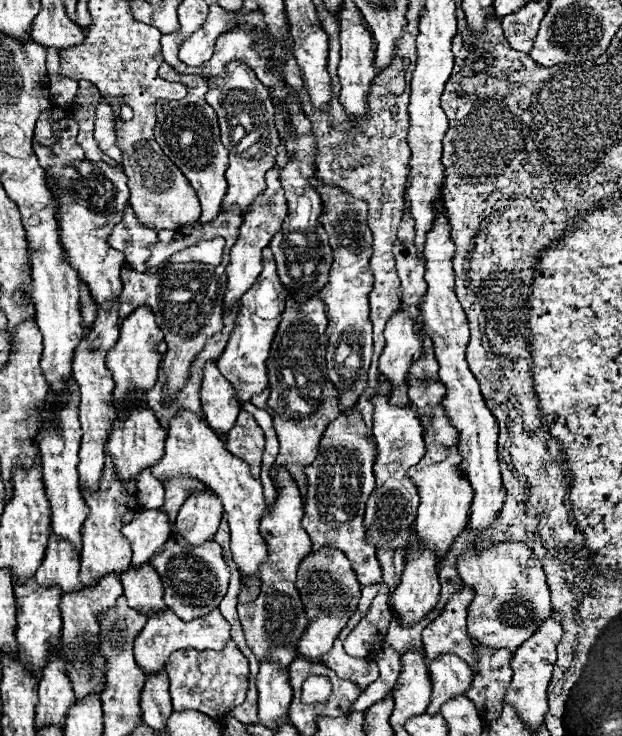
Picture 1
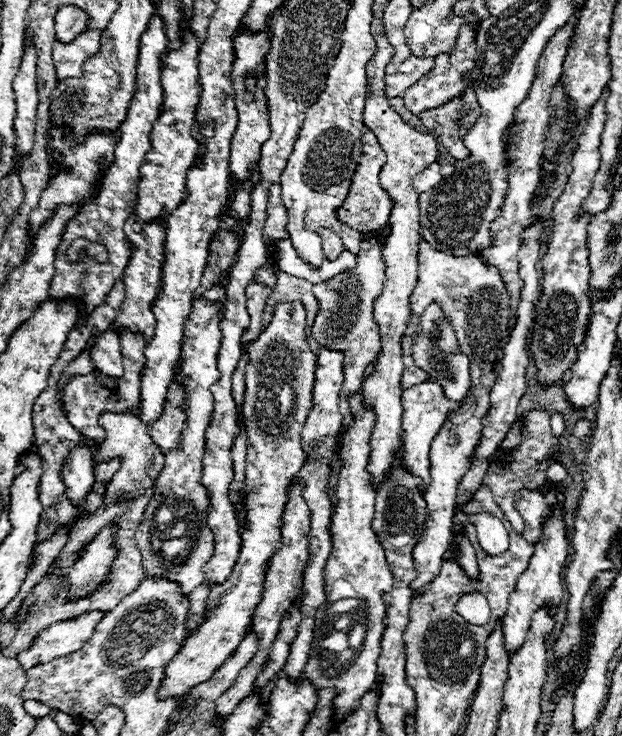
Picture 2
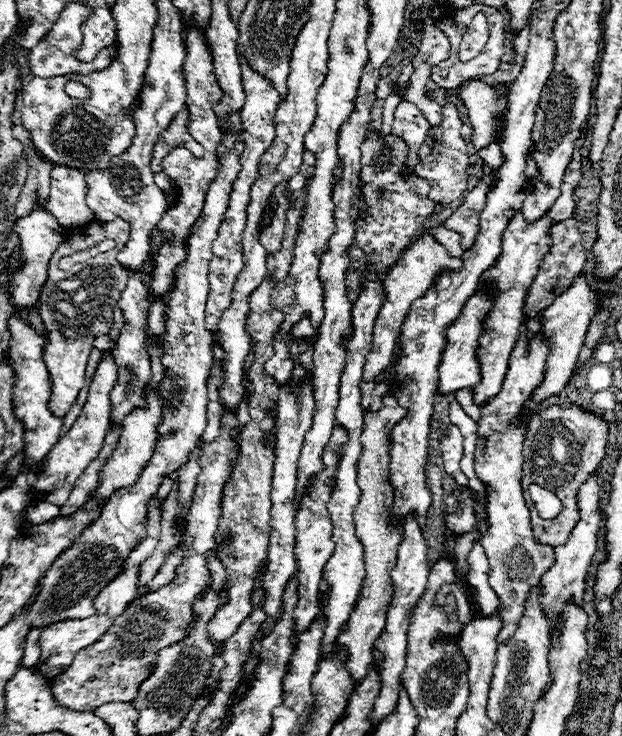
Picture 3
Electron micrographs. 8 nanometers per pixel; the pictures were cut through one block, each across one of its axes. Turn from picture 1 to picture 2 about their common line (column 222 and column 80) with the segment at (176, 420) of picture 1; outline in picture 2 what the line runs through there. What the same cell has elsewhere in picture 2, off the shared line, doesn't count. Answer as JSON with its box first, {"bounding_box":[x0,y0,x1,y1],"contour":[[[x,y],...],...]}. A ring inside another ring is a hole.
{"bounding_box":[62,442,94,508],"contour":[[[80,442],[72,452],[66,464],[62,466],[62,482],[66,486],[66,496],[72,500],[72,504],[78,508],[82,500],[90,494],[94,486],[94,466],[92,466],[92,454],[90,448]]]}

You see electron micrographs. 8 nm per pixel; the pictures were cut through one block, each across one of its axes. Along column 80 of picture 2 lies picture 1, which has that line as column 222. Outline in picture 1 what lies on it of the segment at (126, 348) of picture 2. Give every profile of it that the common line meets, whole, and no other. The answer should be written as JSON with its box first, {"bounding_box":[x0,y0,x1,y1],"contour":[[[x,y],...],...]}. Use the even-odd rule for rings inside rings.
{"bounding_box":[200,362,240,434],"contour":[[[214,362],[204,364],[200,400],[210,428],[218,434],[228,434],[228,430],[236,424],[240,402],[232,384],[218,372]]]}

